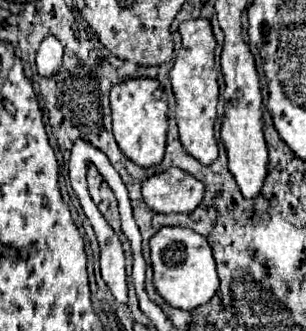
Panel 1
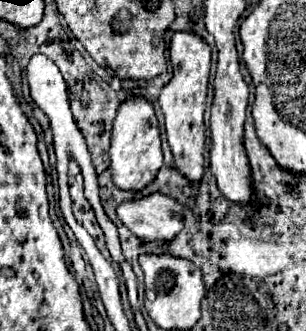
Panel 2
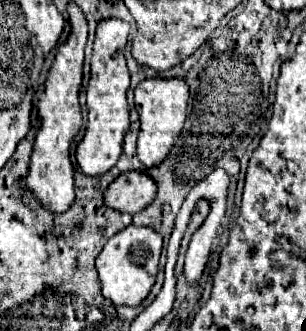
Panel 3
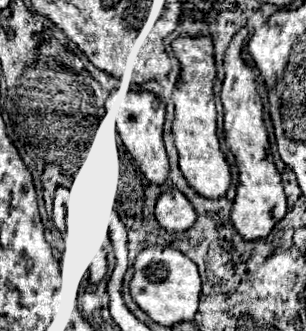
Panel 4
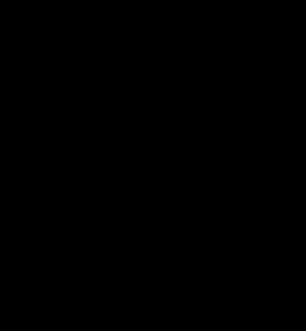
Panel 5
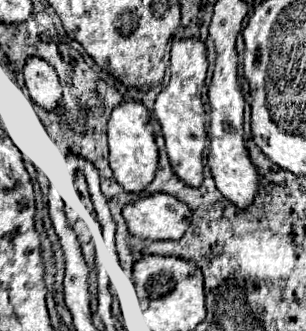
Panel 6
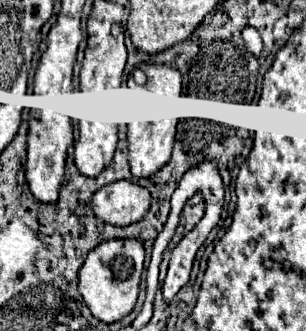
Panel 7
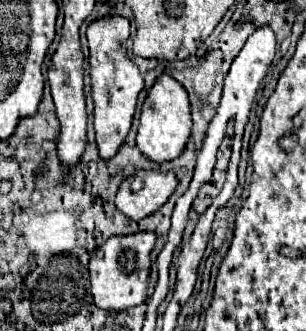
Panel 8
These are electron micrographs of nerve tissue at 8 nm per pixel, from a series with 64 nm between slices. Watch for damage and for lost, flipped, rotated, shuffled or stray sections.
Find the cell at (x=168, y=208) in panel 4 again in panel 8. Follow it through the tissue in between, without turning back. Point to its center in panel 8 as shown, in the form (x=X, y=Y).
(x=158, y=187)

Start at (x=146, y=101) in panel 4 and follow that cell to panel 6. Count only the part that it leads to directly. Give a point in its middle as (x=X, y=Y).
(x=131, y=139)

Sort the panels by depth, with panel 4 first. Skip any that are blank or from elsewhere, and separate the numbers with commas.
4, 3, 7, 1, 6, 2, 8

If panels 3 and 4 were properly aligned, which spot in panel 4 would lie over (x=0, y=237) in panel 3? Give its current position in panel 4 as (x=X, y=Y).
(x=300, y=263)

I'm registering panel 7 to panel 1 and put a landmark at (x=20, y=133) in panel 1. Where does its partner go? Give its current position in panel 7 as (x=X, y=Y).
(x=275, y=146)

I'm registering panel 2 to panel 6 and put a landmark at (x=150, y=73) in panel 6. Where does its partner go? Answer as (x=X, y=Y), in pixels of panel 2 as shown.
(x=150, y=66)

